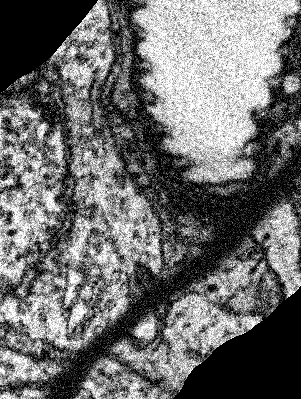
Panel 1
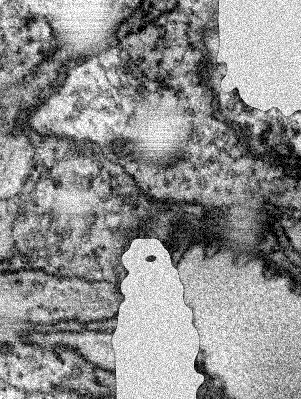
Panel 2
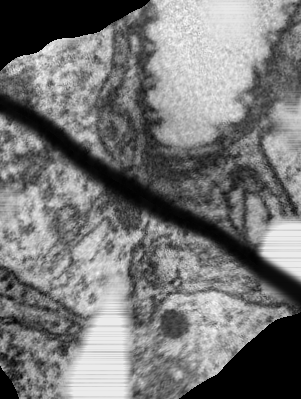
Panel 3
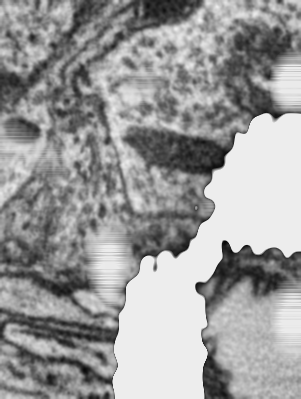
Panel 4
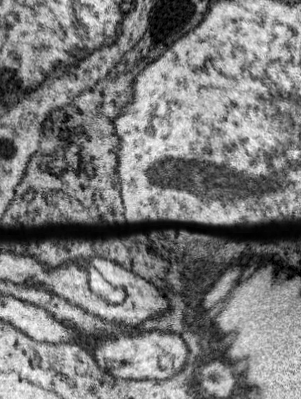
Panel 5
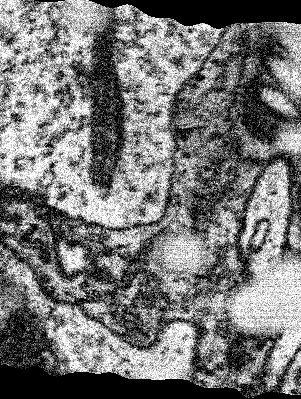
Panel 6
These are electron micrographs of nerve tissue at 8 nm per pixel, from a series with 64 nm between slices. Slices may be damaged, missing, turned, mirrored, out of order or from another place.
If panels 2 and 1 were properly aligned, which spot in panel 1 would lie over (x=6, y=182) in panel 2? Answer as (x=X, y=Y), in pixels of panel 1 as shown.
(x=201, y=308)

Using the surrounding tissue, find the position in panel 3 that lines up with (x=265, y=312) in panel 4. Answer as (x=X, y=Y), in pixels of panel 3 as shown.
(x=174, y=66)

